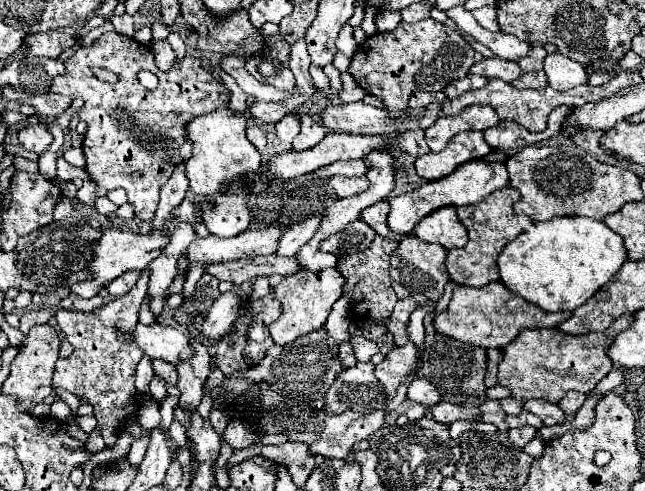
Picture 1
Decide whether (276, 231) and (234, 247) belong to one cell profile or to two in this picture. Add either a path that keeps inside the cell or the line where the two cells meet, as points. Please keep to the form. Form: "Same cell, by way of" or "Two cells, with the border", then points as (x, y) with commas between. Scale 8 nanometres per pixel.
Same cell, by way of (254, 244)

